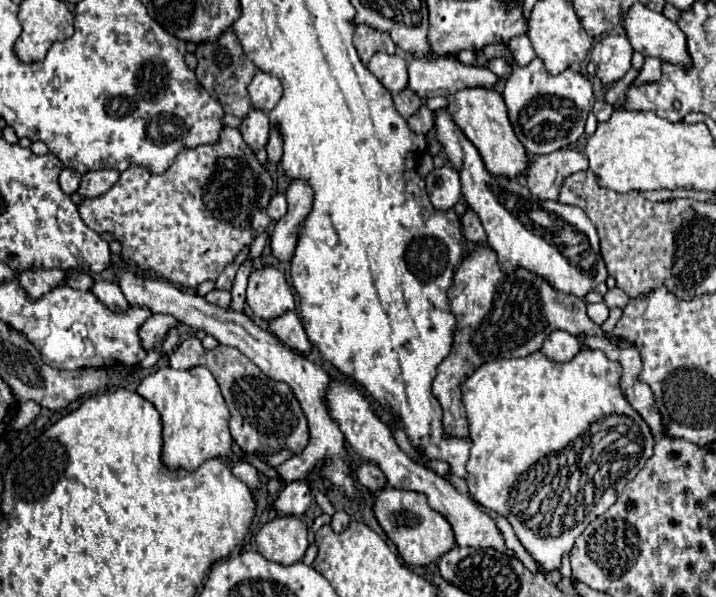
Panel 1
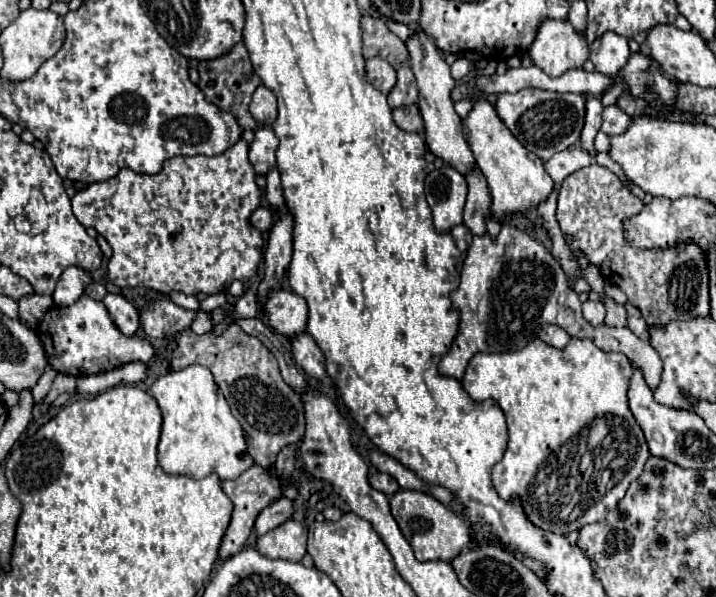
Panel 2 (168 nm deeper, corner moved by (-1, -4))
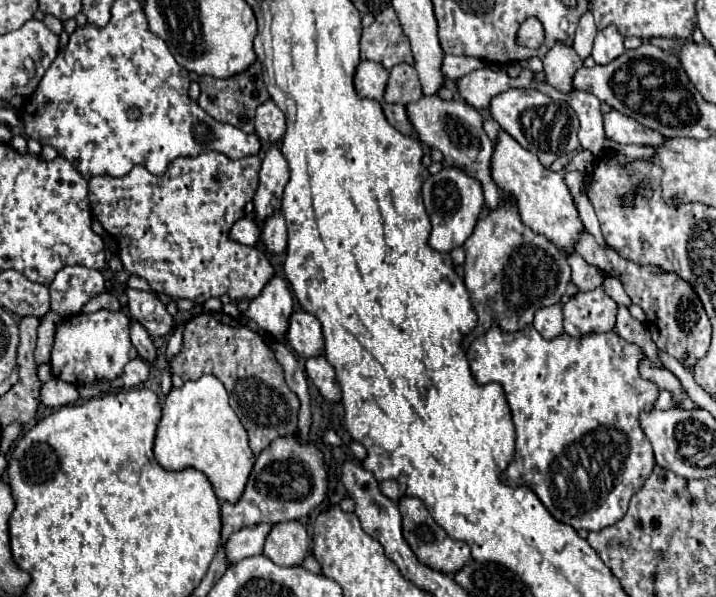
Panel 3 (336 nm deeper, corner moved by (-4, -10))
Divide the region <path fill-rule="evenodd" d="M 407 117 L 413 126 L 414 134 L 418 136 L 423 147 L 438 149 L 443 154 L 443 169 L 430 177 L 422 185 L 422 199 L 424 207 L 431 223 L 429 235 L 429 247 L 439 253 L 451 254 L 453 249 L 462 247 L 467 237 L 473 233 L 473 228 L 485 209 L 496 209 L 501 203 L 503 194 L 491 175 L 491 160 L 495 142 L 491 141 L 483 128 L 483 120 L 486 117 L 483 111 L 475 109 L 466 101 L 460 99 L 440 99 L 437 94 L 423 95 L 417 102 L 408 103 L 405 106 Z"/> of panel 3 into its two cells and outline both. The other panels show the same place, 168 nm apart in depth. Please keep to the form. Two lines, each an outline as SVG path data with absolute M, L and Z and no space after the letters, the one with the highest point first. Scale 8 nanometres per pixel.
M437 94L423 95L417 102L408 103L405 109L409 122L413 126L414 134L418 136L423 147L441 151L444 166L458 167L471 177L478 179L483 188L484 208L496 209L502 201L503 194L491 175L491 160L496 143L493 143L484 131L485 113L470 106L462 99L454 98L447 101L440 99Z
M444 166L437 174L430 174L430 177L422 185L422 199L432 227L428 240L429 247L439 251L439 253L451 254L453 249L462 247L467 237L473 233L473 228L475 228L478 219L485 210L481 182L462 171L462 169L458 169L458 167Z

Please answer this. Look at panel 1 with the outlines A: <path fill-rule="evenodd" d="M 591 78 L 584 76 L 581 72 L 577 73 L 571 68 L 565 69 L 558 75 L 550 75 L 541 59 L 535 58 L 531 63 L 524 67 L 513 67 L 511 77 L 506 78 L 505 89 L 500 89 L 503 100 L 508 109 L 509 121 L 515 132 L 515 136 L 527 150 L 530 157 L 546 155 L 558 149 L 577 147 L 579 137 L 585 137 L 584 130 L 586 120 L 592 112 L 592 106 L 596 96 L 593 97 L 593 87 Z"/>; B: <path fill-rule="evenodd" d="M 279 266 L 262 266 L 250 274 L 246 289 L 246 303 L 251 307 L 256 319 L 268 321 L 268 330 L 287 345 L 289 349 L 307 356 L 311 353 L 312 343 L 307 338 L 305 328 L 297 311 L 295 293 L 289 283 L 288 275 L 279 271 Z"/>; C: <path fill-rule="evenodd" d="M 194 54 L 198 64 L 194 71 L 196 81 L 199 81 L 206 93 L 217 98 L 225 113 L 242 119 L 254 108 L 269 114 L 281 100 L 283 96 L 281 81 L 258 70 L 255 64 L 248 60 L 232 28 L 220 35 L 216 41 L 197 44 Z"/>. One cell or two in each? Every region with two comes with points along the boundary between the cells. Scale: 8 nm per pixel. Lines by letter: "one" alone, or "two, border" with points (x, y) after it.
A: one
B: two, border (296, 310), (287, 310), (268, 321)
C: two, border (257, 69), (246, 88), (252, 107)

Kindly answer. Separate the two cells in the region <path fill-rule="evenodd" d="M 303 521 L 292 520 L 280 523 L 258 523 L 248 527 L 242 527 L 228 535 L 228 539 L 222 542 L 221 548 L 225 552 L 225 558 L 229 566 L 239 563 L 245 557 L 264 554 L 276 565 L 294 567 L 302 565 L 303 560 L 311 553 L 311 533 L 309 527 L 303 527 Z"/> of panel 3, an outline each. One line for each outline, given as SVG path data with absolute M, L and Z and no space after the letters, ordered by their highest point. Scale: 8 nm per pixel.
M292 520L274 523L271 531L267 534L262 554L269 557L276 565L294 567L302 565L303 560L311 553L311 533L309 527L303 527L303 521Z
M258 523L230 533L227 541L221 544L229 566L239 563L245 557L262 554L271 527L272 523Z

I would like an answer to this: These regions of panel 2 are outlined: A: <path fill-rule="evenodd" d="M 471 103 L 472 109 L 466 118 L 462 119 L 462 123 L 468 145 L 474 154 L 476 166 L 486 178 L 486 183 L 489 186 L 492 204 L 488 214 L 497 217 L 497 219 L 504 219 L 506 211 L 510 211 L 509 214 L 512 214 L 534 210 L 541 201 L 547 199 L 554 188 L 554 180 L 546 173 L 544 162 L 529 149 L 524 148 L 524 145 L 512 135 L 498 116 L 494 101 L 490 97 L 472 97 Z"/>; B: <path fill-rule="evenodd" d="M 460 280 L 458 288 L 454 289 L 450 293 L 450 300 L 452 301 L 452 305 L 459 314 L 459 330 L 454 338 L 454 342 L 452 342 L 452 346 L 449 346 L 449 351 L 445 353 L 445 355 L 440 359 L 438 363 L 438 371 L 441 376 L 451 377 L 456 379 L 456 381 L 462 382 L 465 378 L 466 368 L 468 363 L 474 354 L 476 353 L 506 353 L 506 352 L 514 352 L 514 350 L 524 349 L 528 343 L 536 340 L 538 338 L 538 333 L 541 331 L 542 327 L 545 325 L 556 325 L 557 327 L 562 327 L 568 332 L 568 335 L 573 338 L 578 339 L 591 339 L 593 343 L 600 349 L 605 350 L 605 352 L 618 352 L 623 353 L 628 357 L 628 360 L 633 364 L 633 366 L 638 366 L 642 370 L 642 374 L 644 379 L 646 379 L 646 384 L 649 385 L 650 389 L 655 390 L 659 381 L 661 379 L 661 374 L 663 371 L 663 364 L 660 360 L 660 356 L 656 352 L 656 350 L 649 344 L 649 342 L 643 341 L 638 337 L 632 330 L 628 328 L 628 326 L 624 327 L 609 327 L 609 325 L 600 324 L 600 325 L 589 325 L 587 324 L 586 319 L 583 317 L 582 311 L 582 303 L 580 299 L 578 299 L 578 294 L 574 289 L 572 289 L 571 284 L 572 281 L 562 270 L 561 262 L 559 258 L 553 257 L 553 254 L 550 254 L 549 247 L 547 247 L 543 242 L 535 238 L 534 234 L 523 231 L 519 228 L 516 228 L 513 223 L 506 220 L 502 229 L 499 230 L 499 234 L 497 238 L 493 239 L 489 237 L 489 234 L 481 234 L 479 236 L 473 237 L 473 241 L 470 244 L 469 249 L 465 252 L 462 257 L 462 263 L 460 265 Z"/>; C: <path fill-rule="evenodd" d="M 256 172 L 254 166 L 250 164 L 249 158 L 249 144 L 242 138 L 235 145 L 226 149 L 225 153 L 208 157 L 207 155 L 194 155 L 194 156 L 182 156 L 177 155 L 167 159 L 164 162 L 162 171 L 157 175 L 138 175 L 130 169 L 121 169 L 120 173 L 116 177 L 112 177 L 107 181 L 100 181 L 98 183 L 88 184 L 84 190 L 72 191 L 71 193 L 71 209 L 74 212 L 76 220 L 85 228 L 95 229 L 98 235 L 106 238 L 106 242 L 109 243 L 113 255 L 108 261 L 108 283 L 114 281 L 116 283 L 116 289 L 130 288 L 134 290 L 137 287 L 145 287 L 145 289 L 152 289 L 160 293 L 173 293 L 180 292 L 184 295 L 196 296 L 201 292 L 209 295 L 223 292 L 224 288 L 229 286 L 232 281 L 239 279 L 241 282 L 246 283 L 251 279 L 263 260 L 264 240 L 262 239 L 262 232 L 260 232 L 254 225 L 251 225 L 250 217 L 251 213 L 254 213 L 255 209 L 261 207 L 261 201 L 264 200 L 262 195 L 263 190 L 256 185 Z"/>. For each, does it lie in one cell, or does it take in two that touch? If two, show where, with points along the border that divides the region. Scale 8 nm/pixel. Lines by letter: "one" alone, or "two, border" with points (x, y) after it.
A: one
B: one
C: one

